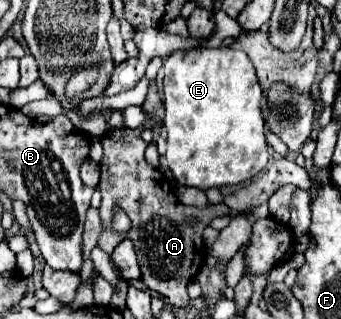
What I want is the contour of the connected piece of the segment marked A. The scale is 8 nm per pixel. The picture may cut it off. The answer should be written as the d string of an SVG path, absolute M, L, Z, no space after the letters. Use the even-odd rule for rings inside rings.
M115 129L105 135L103 143L103 159L99 163L101 167L101 181L99 191L103 195L101 201L101 219L103 219L103 235L99 237L99 247L111 255L111 245L119 241L115 235L111 235L111 207L119 205L129 215L133 227L127 233L127 237L135 245L137 261L141 267L141 281L151 289L163 295L167 301L189 301L187 285L195 277L193 267L201 265L201 259L205 255L203 245L203 231L215 217L223 217L229 213L229 207L225 203L209 203L207 207L187 207L183 205L175 193L169 187L169 181L159 173L159 169L151 167L145 161L145 149L147 143L141 139L143 129ZM189 217L197 217L199 223L195 227L189 227L185 221Z

